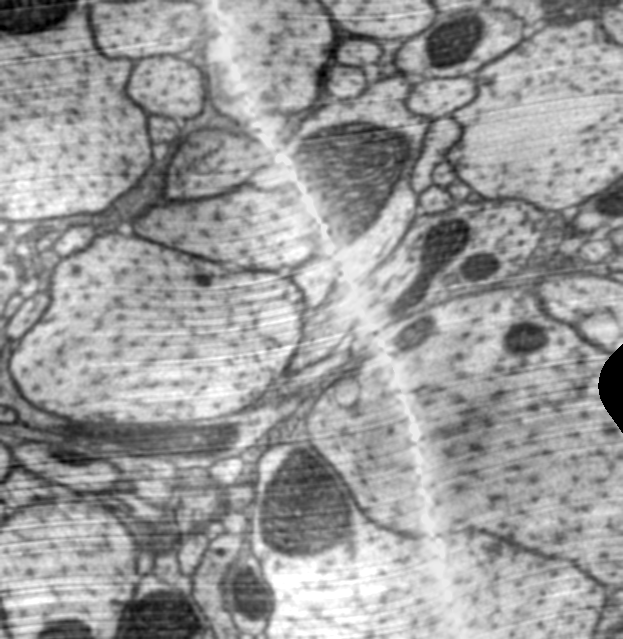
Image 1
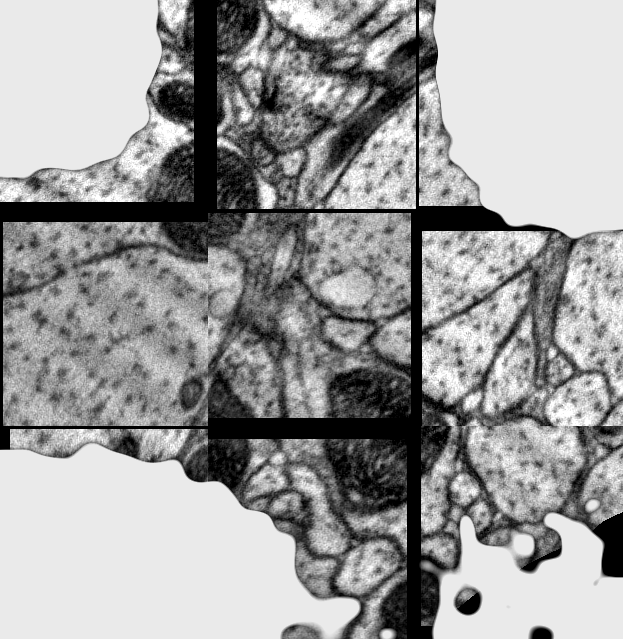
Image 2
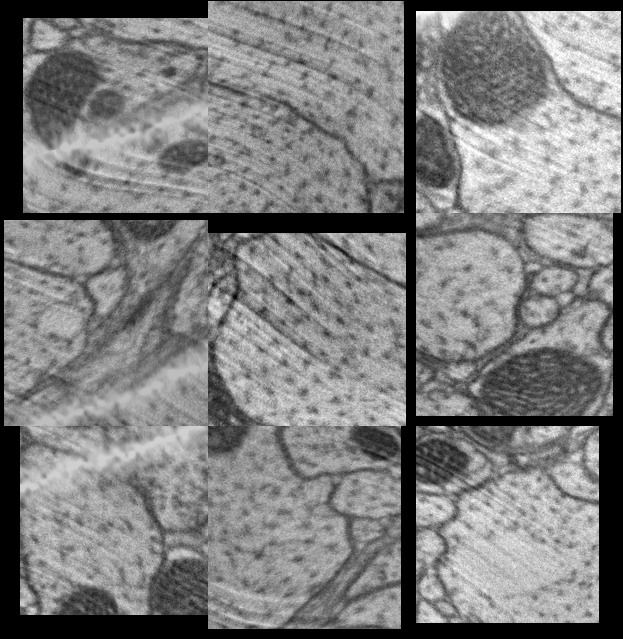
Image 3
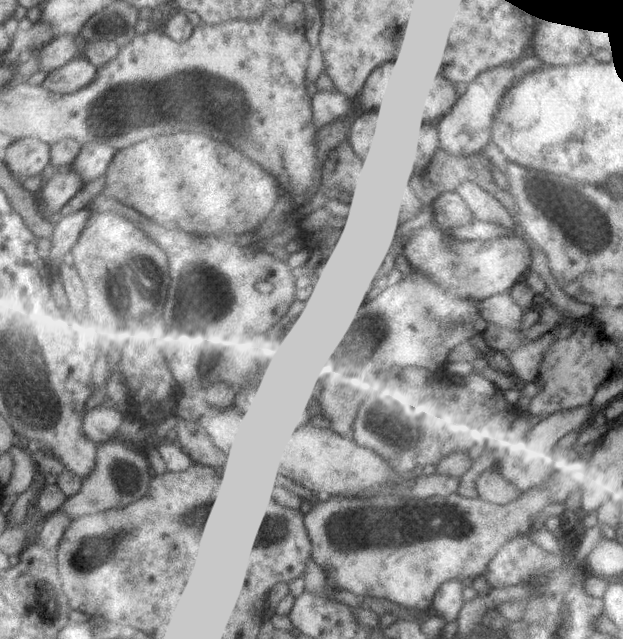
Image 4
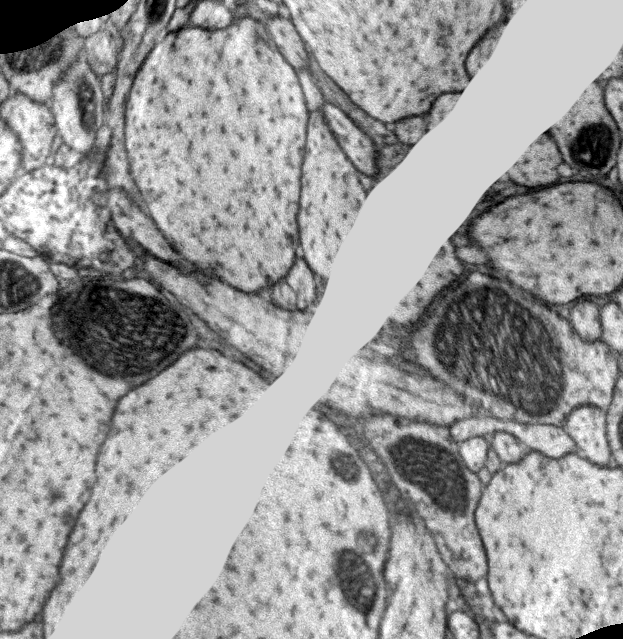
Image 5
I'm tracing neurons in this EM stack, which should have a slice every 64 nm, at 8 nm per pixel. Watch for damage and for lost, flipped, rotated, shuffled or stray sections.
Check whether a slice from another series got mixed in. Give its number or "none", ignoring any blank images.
4

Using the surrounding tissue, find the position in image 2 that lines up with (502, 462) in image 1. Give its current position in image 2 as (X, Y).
(61, 352)

